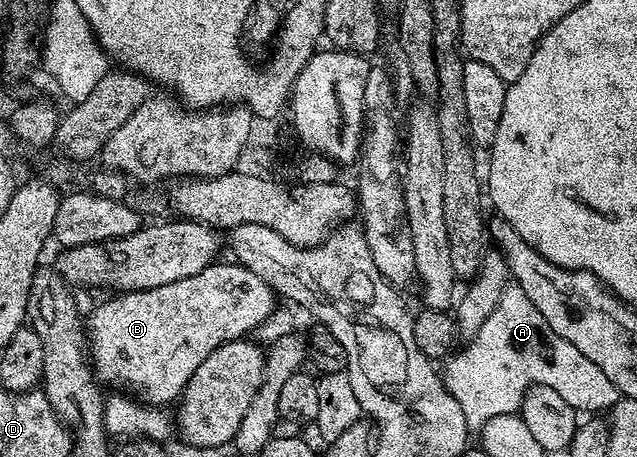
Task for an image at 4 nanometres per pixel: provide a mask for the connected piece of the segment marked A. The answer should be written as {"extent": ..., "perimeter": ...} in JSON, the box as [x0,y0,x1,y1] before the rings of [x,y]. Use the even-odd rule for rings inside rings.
{"extent":[444,283,619,431],"perimeter":[[[516,283],[506,286],[506,290],[500,295],[500,301],[496,303],[495,310],[488,319],[484,320],[484,325],[474,337],[462,346],[464,346],[462,350],[459,348],[445,362],[447,365],[446,369],[444,368],[444,380],[452,399],[460,403],[460,411],[464,411],[466,425],[472,431],[482,430],[484,423],[488,419],[494,419],[496,415],[518,413],[522,408],[522,394],[530,388],[532,383],[552,387],[552,391],[556,391],[556,395],[560,395],[564,403],[573,405],[578,411],[582,409],[602,411],[619,400],[618,389],[604,375],[604,371],[600,371],[600,367],[596,367],[592,359],[580,355],[580,351],[576,351],[576,347],[568,343],[568,339],[560,339],[560,335],[556,335],[556,331],[548,327],[548,319],[544,319],[544,315],[536,311],[532,299],[528,299],[528,295],[524,295],[524,291]]]}

